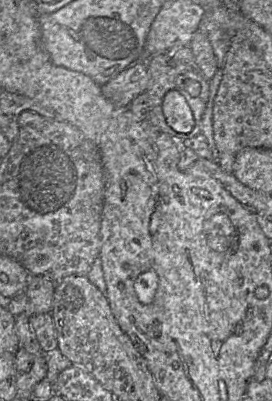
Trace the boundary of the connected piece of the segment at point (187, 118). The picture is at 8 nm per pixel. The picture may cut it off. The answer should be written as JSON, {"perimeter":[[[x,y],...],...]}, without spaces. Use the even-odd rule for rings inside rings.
{"perimeter":[[[168,91],[162,101],[162,112],[167,124],[177,133],[190,133],[194,117],[186,99],[177,91]]]}

